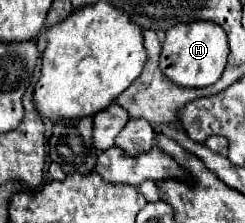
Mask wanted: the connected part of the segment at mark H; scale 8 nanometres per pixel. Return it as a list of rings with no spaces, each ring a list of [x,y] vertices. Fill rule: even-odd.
[[[197,21],[197,23],[181,23],[167,31],[167,37],[163,41],[159,67],[167,79],[171,79],[175,85],[181,87],[207,87],[213,85],[225,65],[229,55],[229,43],[225,31],[217,23],[209,21]]]

